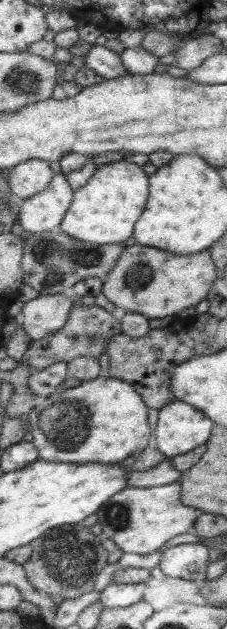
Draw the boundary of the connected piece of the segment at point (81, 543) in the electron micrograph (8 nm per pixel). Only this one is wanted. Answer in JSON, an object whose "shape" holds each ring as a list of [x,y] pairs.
{"shape":[[[82,524],[64,525],[48,530],[46,535],[31,544],[34,547],[33,557],[24,564],[29,581],[39,592],[54,597],[64,596],[68,600],[94,591],[99,576],[110,560],[104,539],[103,535],[94,535],[90,528]]]}

